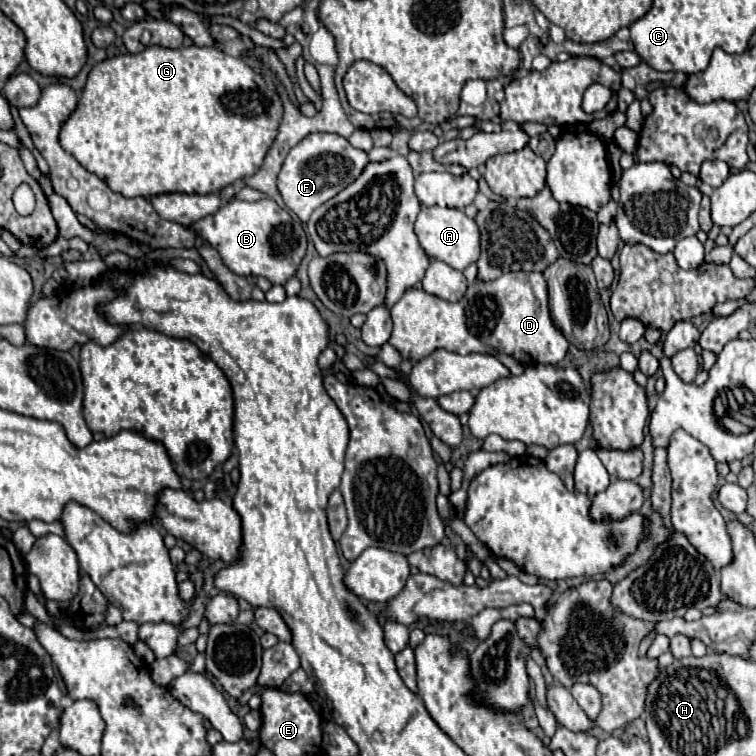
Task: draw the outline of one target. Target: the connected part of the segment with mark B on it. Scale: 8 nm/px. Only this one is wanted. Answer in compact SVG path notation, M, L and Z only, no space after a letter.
M232 199L224 203L216 215L208 215L190 225L196 235L214 247L224 265L242 277L266 277L274 285L284 285L298 269L306 253L306 235L300 221L296 221L286 209L278 207L272 199L260 199L254 203Z

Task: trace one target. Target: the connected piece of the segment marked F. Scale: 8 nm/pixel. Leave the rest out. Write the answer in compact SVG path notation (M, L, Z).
M312 133L286 155L282 171L278 175L278 191L286 207L296 213L302 223L308 223L312 211L348 187L366 165L368 155L360 149L354 149L344 137L330 133Z

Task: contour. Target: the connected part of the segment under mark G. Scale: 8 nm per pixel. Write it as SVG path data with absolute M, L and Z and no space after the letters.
M160 45L146 47L142 53L126 53L112 59L104 59L102 63L96 63L92 71L88 73L88 81L82 89L78 107L72 111L72 115L64 121L60 129L60 145L64 151L68 151L86 171L98 175L114 193L130 197L154 197L164 193L216 193L224 189L226 185L232 185L238 179L244 179L252 175L264 161L264 155L268 153L268 147L272 145L278 123L282 119L282 103L278 93L270 93L264 79L254 73L244 59L230 57L220 49L214 47L180 47L180 49L164 49Z

